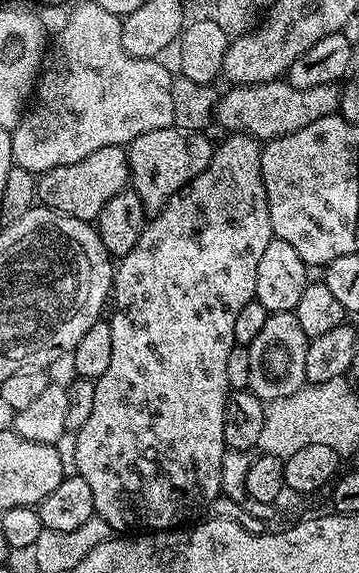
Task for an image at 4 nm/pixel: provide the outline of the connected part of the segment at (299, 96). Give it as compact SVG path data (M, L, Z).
M286 81L255 83L249 87L232 85L229 91L219 96L215 118L225 127L225 132L253 135L267 141L286 133L298 133L322 117L337 114L340 109L340 87L336 83L310 85L310 89L298 89Z

